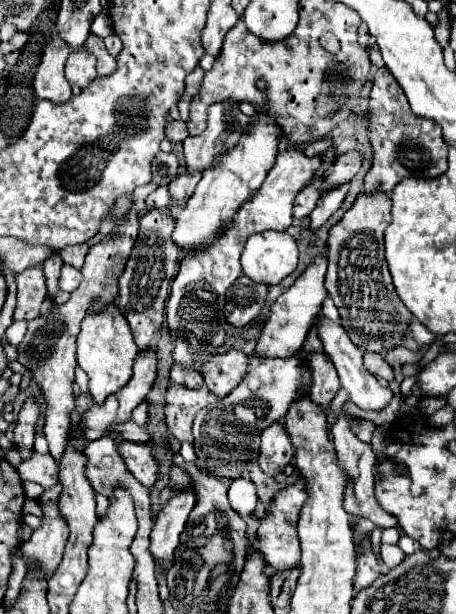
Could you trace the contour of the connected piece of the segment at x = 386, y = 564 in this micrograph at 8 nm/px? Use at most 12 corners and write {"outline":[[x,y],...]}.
{"outline":[[382,544],[380,571],[387,574],[404,552],[398,546]]}

